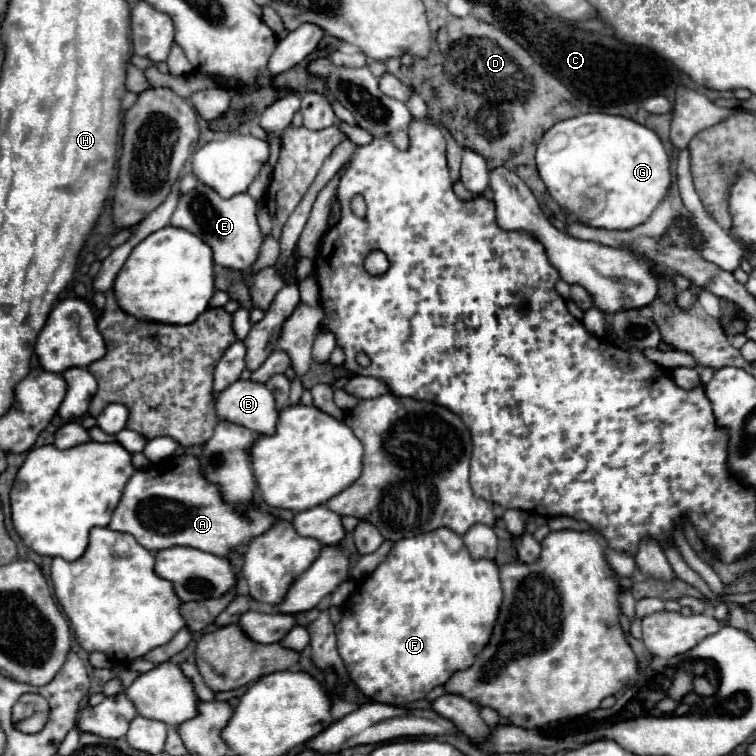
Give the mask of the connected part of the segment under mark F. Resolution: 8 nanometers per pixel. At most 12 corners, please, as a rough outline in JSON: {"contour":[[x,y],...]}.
{"contour":[[446,527],[402,539],[350,597],[338,653],[400,707],[470,667],[498,565]]}

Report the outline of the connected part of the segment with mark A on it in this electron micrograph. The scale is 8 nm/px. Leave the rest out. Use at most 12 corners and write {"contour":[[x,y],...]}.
{"contour":[[198,459],[138,469],[112,531],[226,557],[272,515],[236,515]]}

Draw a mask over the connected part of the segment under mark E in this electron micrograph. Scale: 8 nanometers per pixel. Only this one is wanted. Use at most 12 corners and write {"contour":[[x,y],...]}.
{"contour":[[196,185],[170,225],[206,239],[214,263],[246,271],[264,235],[248,193]]}

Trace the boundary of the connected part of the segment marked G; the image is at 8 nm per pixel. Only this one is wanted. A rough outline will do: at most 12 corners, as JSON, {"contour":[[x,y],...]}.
{"contour":[[556,123],[536,165],[578,223],[642,225],[670,191],[658,135]]}

